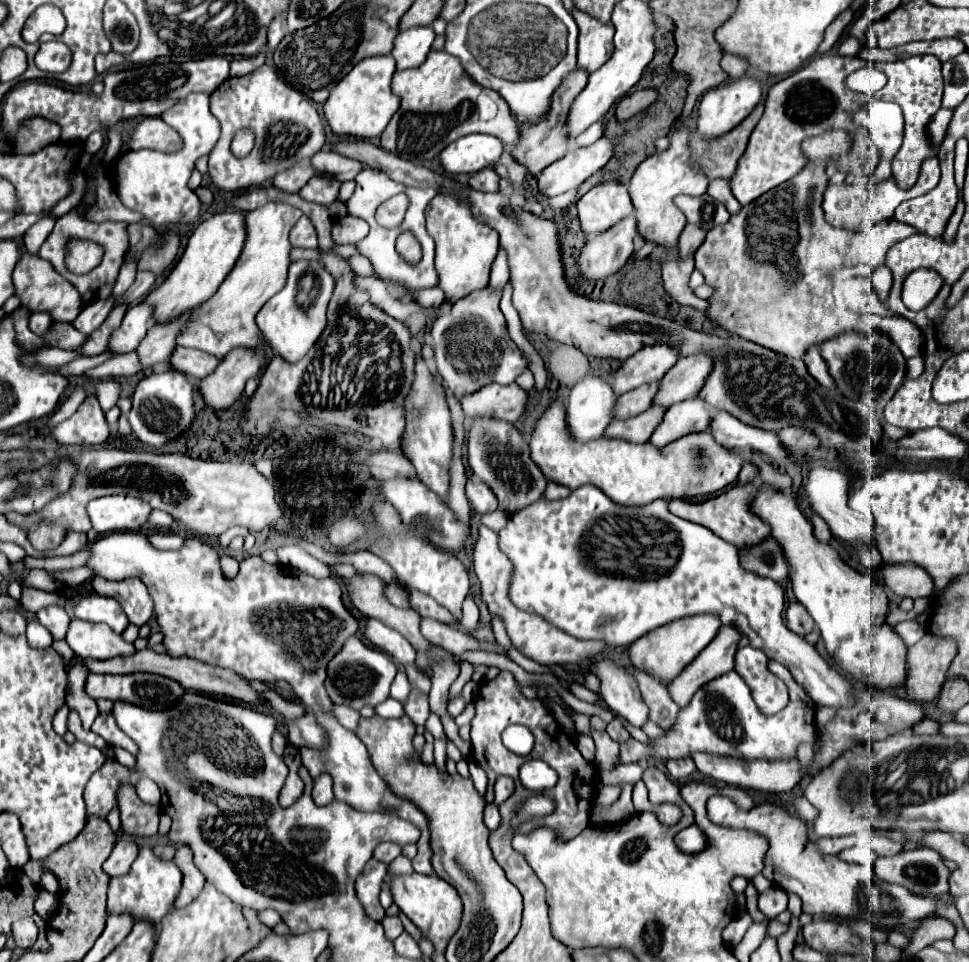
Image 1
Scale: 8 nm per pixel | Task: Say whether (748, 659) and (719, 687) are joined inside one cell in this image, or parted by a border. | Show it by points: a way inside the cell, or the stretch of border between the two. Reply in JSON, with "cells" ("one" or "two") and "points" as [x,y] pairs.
{"cells":"two","points":[[734,671],[739,672],[744,682],[749,686],[760,712],[770,715]]}

